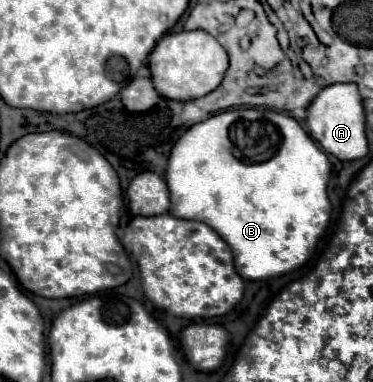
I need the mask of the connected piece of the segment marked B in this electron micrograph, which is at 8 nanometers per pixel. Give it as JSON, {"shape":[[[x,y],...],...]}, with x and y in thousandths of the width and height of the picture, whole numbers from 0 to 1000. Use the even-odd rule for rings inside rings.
{"shape":[[[630,283],[582,296],[517,332],[507,332],[475,385],[464,380],[442,474],[458,500],[458,563],[480,573],[544,579],[576,599],[619,647],[630,673],[630,704],[651,730],[694,736],[727,730],[786,704],[802,704],[845,657],[850,631],[871,610],[871,594],[887,568],[887,531],[877,521],[882,479],[882,421],[877,406],[839,374],[839,364],[807,338],[807,327],[759,296],[727,285]],[[630,317],[668,322],[716,322],[732,327],[748,348],[743,369],[716,369],[716,416],[689,427],[657,427],[625,406],[625,374],[614,364],[614,338]]]}

